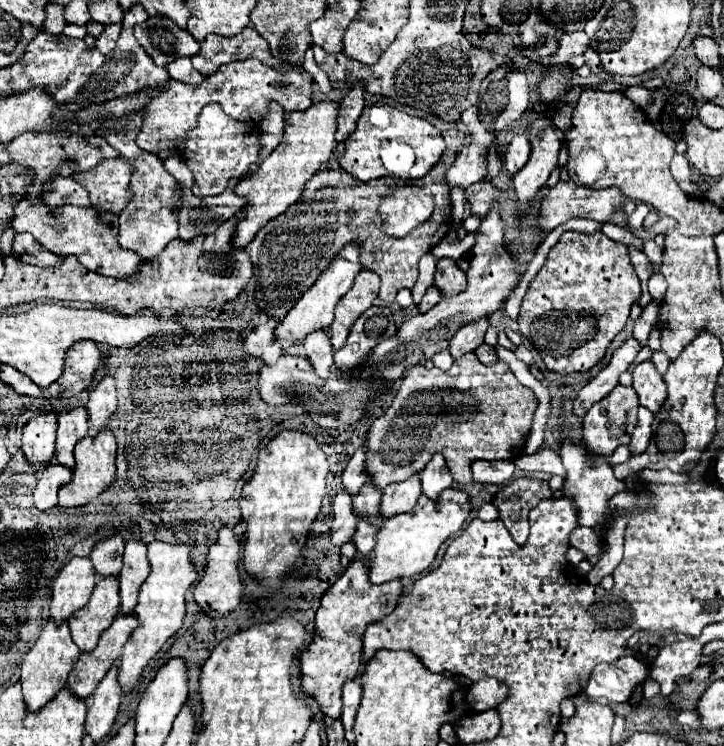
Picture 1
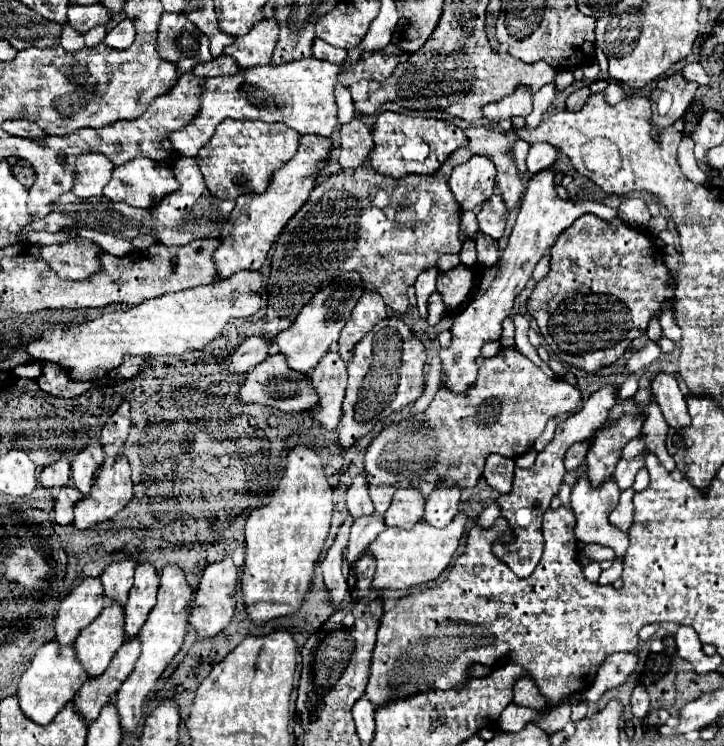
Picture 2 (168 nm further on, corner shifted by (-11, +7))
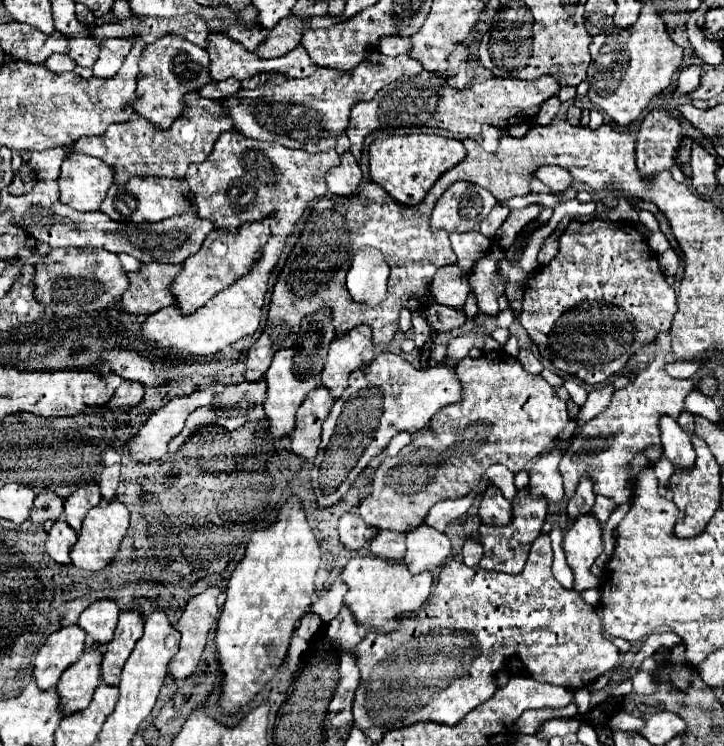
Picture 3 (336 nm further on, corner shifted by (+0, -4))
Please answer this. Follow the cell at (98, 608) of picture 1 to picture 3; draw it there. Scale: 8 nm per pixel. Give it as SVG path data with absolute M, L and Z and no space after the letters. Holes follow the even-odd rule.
M87 643L85 653L79 657L79 661L61 675L57 693L61 705L59 711L63 717L75 715L85 707L89 707L93 693L101 683L101 671L99 671L101 659L103 659L101 649Z

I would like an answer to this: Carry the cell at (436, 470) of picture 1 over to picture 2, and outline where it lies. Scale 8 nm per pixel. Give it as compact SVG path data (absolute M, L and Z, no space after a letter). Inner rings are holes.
M438 482L434 486L432 496L428 496L428 502L424 508L424 520L428 520L436 528L448 526L458 512L460 494L462 494L462 488L456 488L456 484L452 488L446 488L444 482Z

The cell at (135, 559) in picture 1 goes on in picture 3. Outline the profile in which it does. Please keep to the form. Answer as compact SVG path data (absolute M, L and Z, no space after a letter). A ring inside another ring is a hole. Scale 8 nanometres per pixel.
M125 611L119 615L119 625L115 629L113 641L107 645L101 663L101 679L105 685L117 685L123 665L127 663L135 643L143 635L143 619L135 611Z

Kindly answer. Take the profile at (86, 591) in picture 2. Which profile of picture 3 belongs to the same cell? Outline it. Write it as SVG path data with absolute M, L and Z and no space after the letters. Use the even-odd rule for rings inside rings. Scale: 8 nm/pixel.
M71 625L59 629L47 637L47 643L39 649L33 661L33 677L41 689L57 685L61 673L69 669L85 651L85 631Z

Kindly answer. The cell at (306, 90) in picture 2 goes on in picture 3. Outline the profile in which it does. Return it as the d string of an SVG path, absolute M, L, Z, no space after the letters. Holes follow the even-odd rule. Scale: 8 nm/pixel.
M377 53L373 63L363 61L353 73L343 73L335 69L317 69L307 79L287 79L283 85L259 85L257 89L239 89L237 95L221 101L229 111L235 129L245 137L259 141L277 141L291 149L305 149L311 153L321 153L335 149L337 135L347 131L349 111L359 101L371 101L375 93L389 83L409 75L415 77L423 71L421 63L409 55L385 57Z

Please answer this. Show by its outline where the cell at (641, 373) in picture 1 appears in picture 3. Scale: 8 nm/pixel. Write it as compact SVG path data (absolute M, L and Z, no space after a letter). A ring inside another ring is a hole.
M661 417L661 443L665 457L675 469L689 469L695 465L695 449L691 435L685 433L671 417Z

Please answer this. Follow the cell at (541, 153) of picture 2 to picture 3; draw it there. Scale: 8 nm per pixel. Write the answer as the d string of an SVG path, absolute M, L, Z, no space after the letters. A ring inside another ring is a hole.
M547 165L547 167L537 169L535 177L541 179L545 185L549 185L555 191L565 191L573 183L573 177L569 175L569 171L565 171L563 167L555 167L555 165Z

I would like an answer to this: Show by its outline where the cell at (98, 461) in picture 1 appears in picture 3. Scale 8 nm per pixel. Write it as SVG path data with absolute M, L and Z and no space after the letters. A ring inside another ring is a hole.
M119 501L99 503L97 507L93 507L83 521L83 529L79 533L75 547L71 549L73 565L79 569L85 569L85 571L93 571L93 573L103 571L107 565L111 565L117 557L123 537L127 535L127 519L129 519L129 511Z

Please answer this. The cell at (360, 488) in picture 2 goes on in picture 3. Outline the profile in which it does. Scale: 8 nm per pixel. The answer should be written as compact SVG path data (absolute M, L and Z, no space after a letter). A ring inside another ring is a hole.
M345 513L339 519L339 535L341 535L341 543L345 545L345 549L359 551L367 545L371 537L371 529L357 513Z

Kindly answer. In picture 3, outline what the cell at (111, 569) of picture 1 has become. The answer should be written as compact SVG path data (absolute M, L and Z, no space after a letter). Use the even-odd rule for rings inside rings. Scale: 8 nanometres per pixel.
M103 599L85 609L79 617L79 627L87 633L89 641L97 647L107 645L113 639L113 631L117 627L119 609L115 601Z

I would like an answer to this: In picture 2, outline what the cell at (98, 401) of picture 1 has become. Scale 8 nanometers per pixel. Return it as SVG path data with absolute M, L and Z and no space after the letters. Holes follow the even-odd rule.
M122 400L116 412L102 426L100 434L100 442L108 458L116 458L118 454L122 454L122 444L126 442L128 430L130 430L130 404L128 400Z

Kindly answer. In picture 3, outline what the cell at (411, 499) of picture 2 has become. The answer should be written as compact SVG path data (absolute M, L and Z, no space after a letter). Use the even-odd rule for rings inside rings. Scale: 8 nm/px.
M381 531L369 543L369 551L375 557L381 557L381 559L401 561L405 557L405 533L399 533L399 531Z

